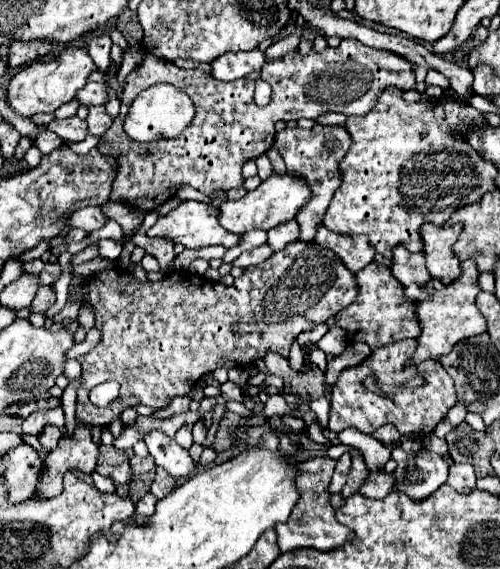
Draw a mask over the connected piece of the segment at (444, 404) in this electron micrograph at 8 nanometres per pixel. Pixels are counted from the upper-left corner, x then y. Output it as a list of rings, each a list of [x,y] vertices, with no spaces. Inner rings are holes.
[[[404,339],[400,342],[392,342],[384,348],[378,348],[372,352],[372,356],[362,362],[360,366],[346,368],[338,376],[334,390],[330,394],[330,422],[328,428],[334,432],[342,432],[344,428],[358,428],[362,434],[372,434],[382,424],[394,424],[400,434],[432,434],[436,424],[448,414],[448,410],[456,404],[456,392],[454,382],[448,376],[448,372],[438,364],[438,360],[422,362],[420,366],[408,366],[410,354],[416,348],[416,339]],[[410,368],[414,372],[420,372],[426,378],[426,384],[420,388],[408,388],[404,386],[410,380]],[[374,374],[378,378],[380,390],[384,390],[384,396],[370,392],[364,388],[364,378]]]

